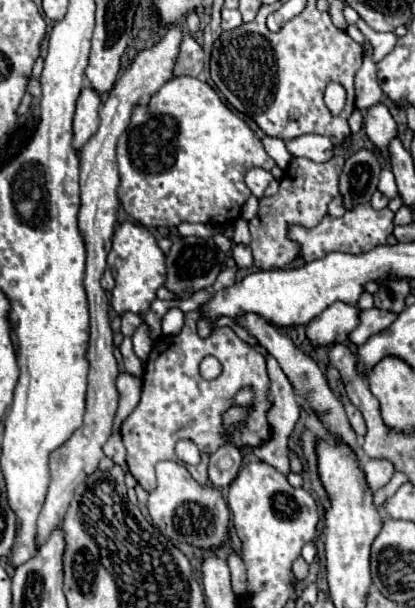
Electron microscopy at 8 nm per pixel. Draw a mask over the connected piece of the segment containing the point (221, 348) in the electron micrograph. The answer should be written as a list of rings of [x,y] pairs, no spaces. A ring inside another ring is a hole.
[[[190,311],[184,317],[184,327],[178,335],[162,335],[154,341],[152,353],[146,361],[146,371],[142,375],[142,395],[140,403],[134,407],[134,411],[124,419],[122,423],[122,439],[126,447],[126,461],[128,469],[134,475],[134,479],[142,485],[144,491],[152,493],[156,485],[154,477],[154,465],[162,459],[176,461],[174,447],[180,439],[192,439],[200,449],[200,463],[194,467],[188,467],[192,477],[198,483],[208,485],[206,465],[208,455],[224,443],[222,433],[222,411],[232,401],[232,395],[244,385],[252,385],[256,391],[256,411],[252,411],[252,419],[248,419],[248,427],[244,427],[244,435],[240,435],[240,443],[248,447],[260,447],[264,445],[270,435],[270,423],[268,423],[268,411],[272,403],[268,401],[270,391],[270,379],[266,375],[266,361],[264,355],[256,353],[252,347],[248,347],[230,327],[214,329],[208,337],[198,335],[198,321],[202,319],[200,311]],[[206,357],[220,357],[224,361],[224,369],[220,377],[206,381],[198,365]]]

